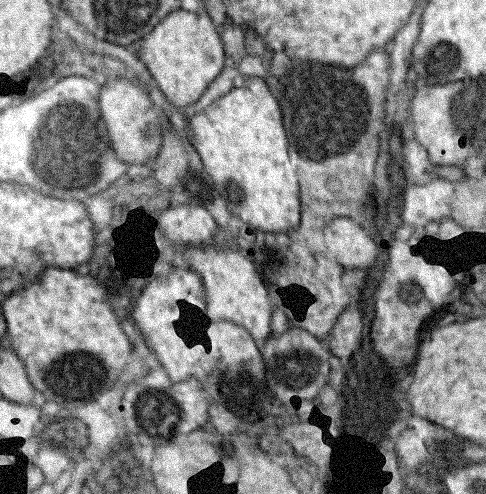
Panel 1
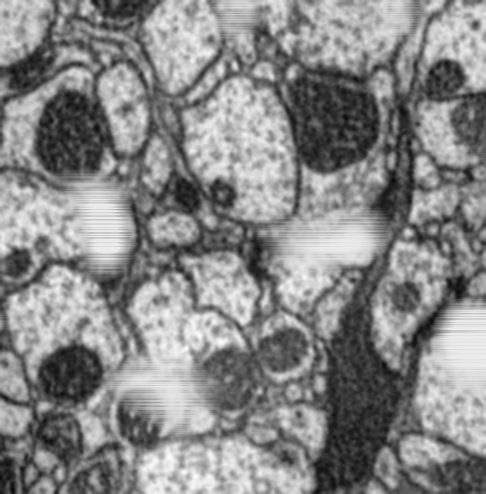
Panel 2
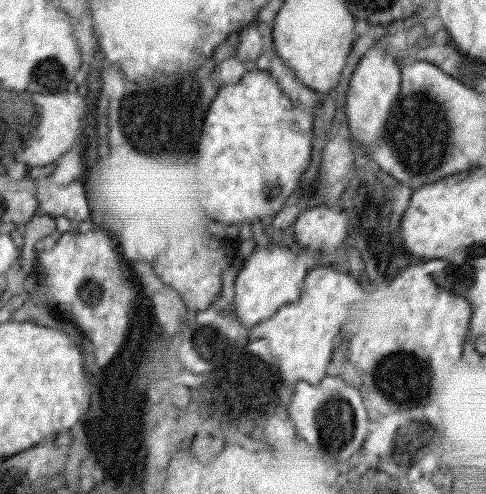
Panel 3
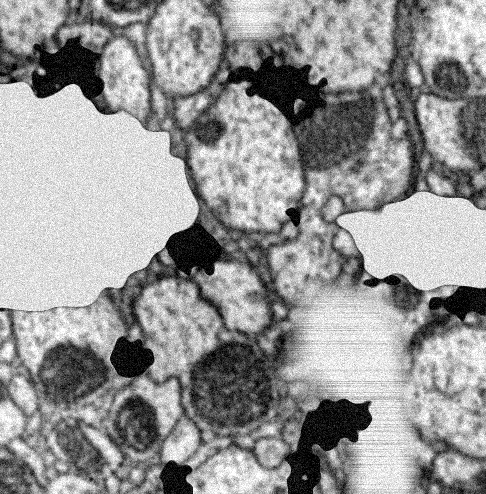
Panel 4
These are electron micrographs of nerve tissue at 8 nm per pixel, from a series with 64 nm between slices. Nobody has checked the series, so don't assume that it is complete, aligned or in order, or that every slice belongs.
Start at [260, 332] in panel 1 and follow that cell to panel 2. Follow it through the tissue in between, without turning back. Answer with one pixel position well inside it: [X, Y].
[223, 281]

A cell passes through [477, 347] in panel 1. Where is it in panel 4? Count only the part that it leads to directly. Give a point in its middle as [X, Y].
[477, 390]

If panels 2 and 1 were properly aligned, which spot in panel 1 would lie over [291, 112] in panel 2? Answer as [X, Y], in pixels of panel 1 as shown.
[280, 105]

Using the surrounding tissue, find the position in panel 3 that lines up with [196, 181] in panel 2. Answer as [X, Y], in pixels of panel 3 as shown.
[299, 177]

